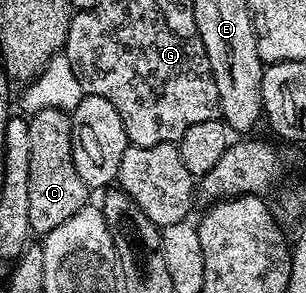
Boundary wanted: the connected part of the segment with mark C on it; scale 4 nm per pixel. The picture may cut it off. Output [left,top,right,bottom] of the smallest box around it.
[28,111,90,236]

